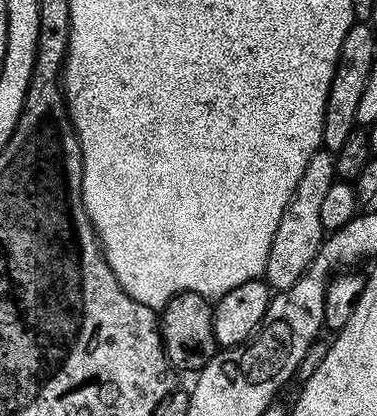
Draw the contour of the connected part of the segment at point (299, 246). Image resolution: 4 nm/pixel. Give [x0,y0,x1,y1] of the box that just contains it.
[262,149,337,291]

